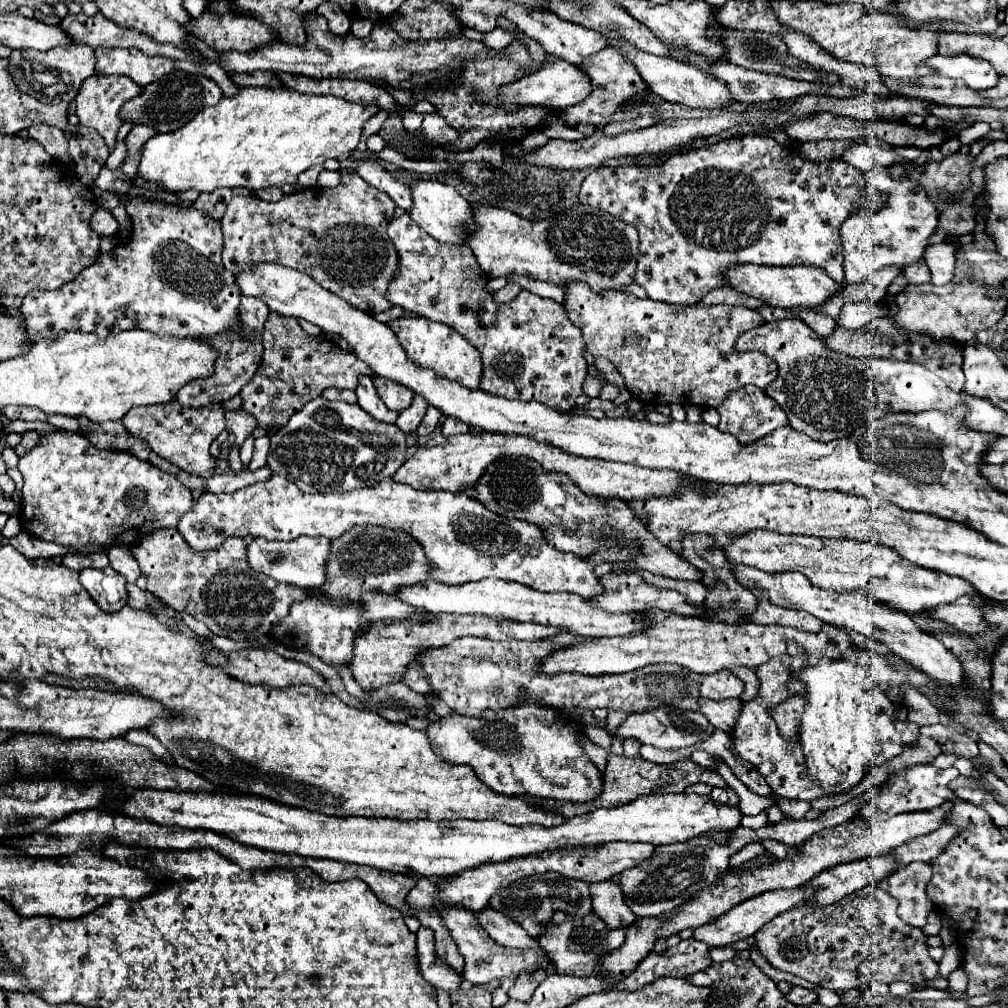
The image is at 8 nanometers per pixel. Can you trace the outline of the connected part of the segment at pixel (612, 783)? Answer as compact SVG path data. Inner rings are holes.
M608 756L608 764L606 764L606 770L602 772L602 792L590 800L590 802L562 802L562 800L540 800L540 798L532 798L532 796L516 796L524 802L530 802L530 804L538 804L542 806L546 812L552 812L556 816L576 816L576 814L586 814L586 812L592 812L600 806L604 808L614 808L618 804L628 804L632 802L636 796L642 796L642 794L678 794L678 792L684 792L686 786L690 784L696 784L696 782L706 782L710 786L718 786L718 788L728 788L726 780L716 772L716 770L710 770L710 768L704 768L692 760L680 760L680 762L672 762L672 764L654 764L654 762L648 762L644 758L626 758L626 756Z

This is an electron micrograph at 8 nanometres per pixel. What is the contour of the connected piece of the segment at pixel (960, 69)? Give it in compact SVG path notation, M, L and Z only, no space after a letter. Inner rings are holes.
M932 56L926 60L928 68L934 68L938 76L948 76L954 80L962 80L972 90L984 90L992 88L996 84L996 72L994 68L984 62L976 60L972 56Z

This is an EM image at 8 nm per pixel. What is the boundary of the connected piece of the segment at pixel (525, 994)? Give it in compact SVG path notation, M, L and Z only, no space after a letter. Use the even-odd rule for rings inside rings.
M538 968L536 972L520 972L518 978L516 978L516 984L508 990L508 996L512 1000L522 1000L522 1002L528 1002L536 990L536 986L546 980L546 970L544 968Z

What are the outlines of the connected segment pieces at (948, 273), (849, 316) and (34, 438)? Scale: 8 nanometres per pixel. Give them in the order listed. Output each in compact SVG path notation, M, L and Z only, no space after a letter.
M942 242L926 249L925 262L931 271L930 282L945 285L952 281L956 262L956 247Z
M854 302L854 304L846 304L842 308L838 324L846 330L858 330L858 328L866 326L868 322L872 322L874 318L880 318L878 306L872 306L870 302Z
M28 430L28 432L24 432L22 442L16 446L16 454L18 454L18 456L24 456L28 450L32 450L34 446L38 446L40 442L42 442L42 434Z

